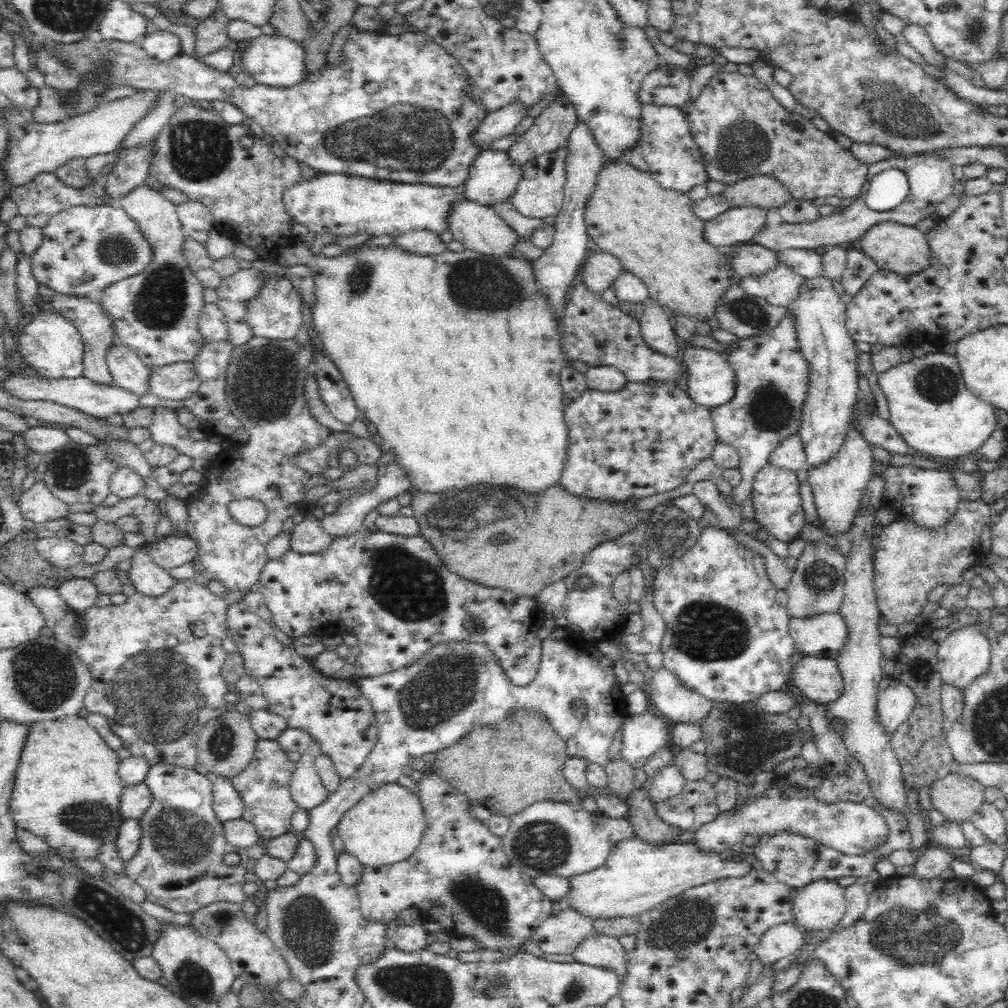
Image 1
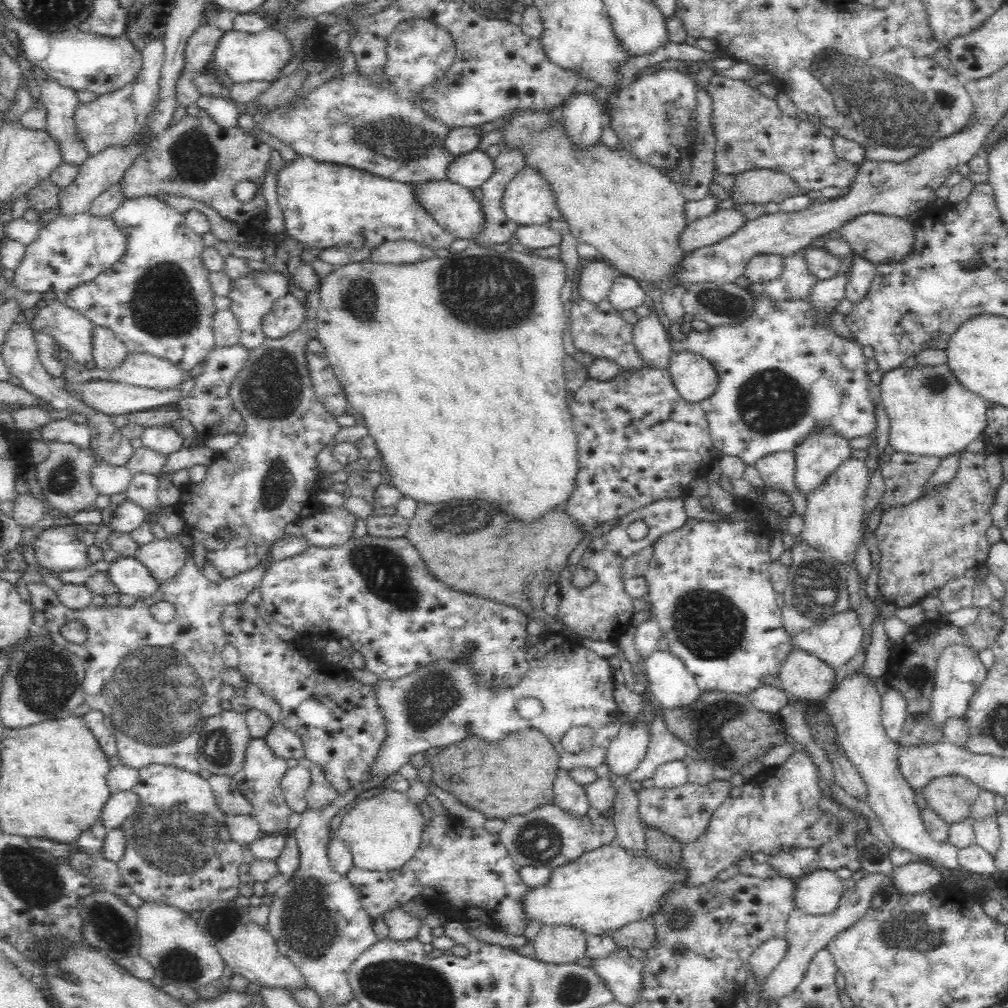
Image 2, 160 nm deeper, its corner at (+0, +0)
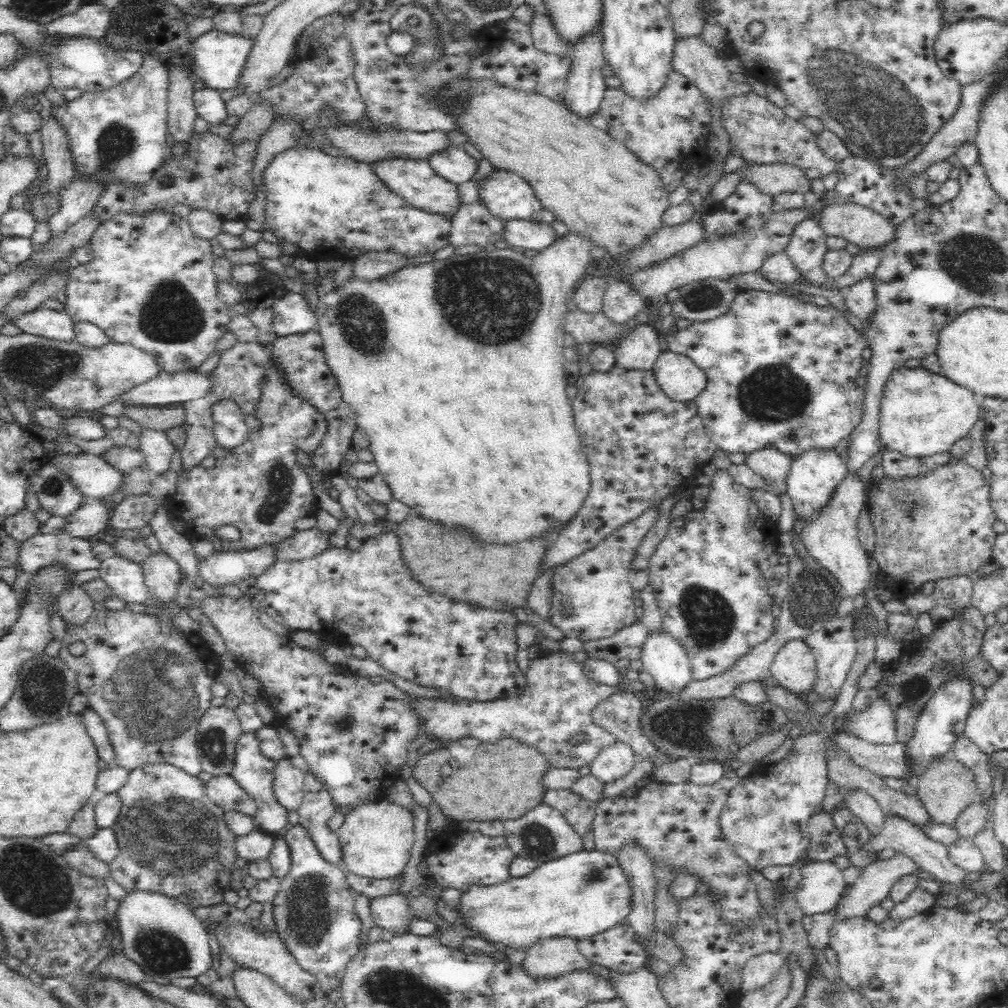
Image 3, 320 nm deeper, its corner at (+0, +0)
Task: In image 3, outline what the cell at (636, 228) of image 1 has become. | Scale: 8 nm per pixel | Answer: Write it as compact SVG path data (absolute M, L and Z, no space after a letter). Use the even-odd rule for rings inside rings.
M462 80L462 82L450 84L442 93L444 93L444 99L446 99L446 101L452 97L459 97L460 95L466 94L469 95L469 98L466 98L468 104L462 106L462 108L458 110L459 124L461 124L460 132L467 136L467 141L476 146L476 148L480 150L482 156L490 160L492 166L500 167L500 170L504 169L524 177L526 181L532 185L534 193L537 194L542 205L550 209L558 220L562 220L569 228L569 232L577 234L580 238L585 238L585 240L591 242L592 247L598 246L598 248L604 248L607 254L618 261L628 260L630 254L633 254L634 250L642 248L654 234L660 232L666 225L665 222L662 221L662 216L664 216L666 210L669 210L672 206L672 204L670 204L671 192L666 190L664 181L662 181L662 177L660 177L658 171L654 169L652 165L642 162L642 160L640 160L631 150L628 150L621 142L614 140L608 135L607 131L592 126L590 123L582 120L582 118L579 118L576 114L571 114L563 103L554 102L539 94L524 94L523 92L502 88L501 86L496 86L493 82L487 81L467 82L467 80Z

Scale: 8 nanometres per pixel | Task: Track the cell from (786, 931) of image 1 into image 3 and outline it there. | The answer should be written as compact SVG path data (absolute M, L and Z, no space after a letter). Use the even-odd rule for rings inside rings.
M778 951L766 952L750 958L742 970L741 992L746 994L748 991L766 984L784 964L784 960L785 955Z

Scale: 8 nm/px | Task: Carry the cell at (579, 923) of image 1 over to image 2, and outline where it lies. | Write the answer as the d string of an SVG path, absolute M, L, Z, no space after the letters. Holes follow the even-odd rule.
M569 923L544 924L534 936L537 959L553 963L574 963L585 955L587 933L584 929Z

